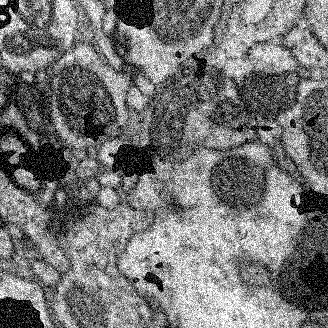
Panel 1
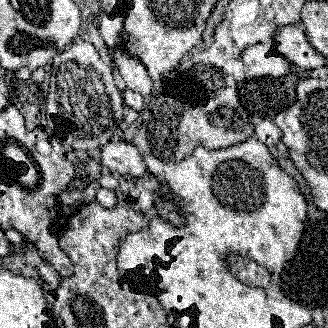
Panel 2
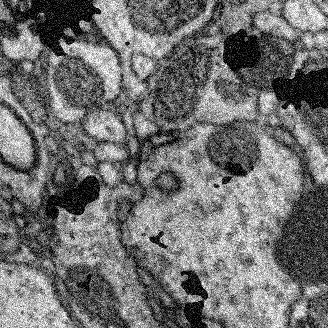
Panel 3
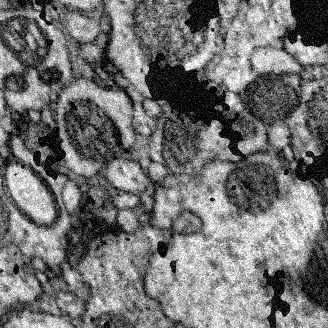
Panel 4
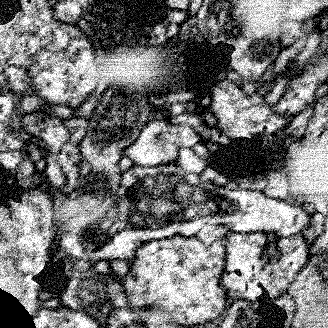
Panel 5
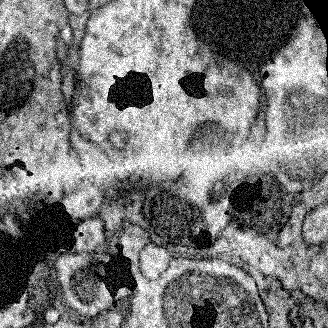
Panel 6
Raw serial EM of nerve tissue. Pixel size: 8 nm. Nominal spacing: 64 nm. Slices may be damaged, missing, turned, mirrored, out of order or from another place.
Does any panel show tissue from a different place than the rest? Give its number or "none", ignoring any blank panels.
5

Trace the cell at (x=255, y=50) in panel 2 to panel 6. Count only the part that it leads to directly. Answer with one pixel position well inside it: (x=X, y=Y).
(x=290, y=231)

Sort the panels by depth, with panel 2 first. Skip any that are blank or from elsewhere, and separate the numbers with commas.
2, 1, 4, 3, 6

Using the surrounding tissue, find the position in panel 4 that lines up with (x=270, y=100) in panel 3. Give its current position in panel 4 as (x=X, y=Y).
(x=284, y=133)

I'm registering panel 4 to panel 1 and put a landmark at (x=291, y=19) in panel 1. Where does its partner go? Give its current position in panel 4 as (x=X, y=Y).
(x=283, y=22)

